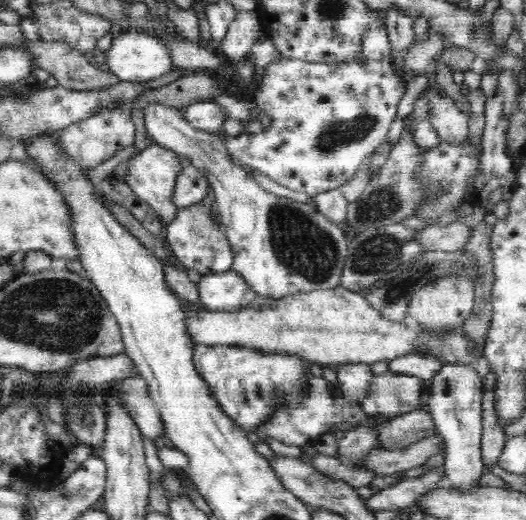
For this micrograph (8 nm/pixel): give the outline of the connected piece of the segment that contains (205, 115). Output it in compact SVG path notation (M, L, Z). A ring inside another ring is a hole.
M202 101L187 107L185 119L197 130L217 133L225 127L228 113L214 102Z

